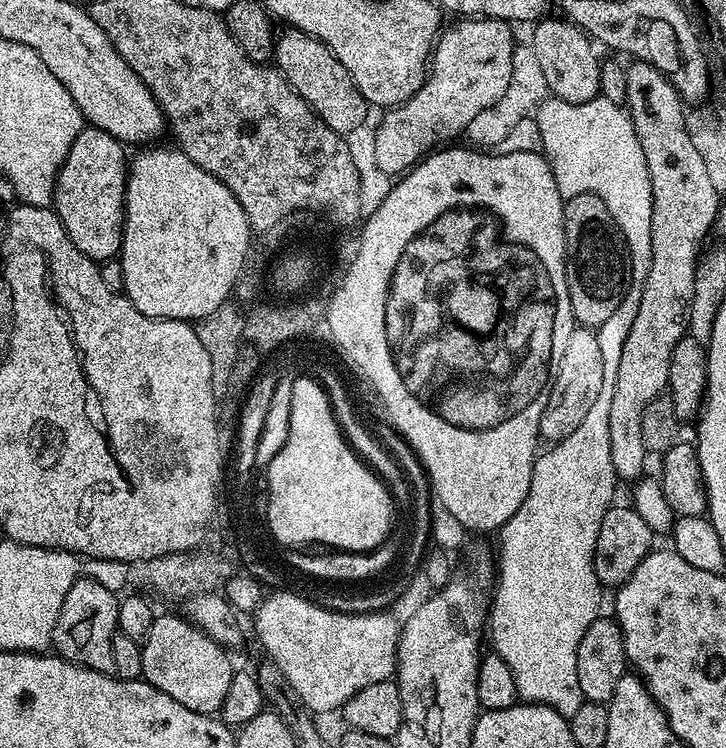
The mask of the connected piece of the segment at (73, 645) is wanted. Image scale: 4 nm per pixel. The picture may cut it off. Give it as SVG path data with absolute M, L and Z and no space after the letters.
M81 578L70 586L58 614L56 629L52 635L55 651L72 664L80 664L95 672L114 673L112 643L117 632L118 606L117 593L106 590L102 582L91 578Z

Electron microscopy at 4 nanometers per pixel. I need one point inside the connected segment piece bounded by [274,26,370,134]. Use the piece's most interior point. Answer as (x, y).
(313, 71)

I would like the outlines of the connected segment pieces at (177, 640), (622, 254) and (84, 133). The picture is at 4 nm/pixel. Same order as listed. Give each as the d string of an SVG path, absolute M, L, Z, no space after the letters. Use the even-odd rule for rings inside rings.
M160 614L154 626L150 626L150 634L142 645L143 679L190 710L216 714L226 698L226 690L230 690L230 678L234 671L227 655L229 653L222 645L211 640L183 615Z
M592 192L567 197L564 206L564 273L573 321L589 330L600 328L602 322L614 314L618 302L622 302L631 270L624 235L606 208L606 202Z
M86 126L78 134L78 138L74 138L74 146L70 146L60 172L56 176L51 207L56 217L62 222L70 242L74 242L74 246L78 246L82 254L86 254L91 260L97 262L111 260L120 251L120 239L124 233L124 182L126 179L124 152L126 152L125 145L114 139L109 132Z

